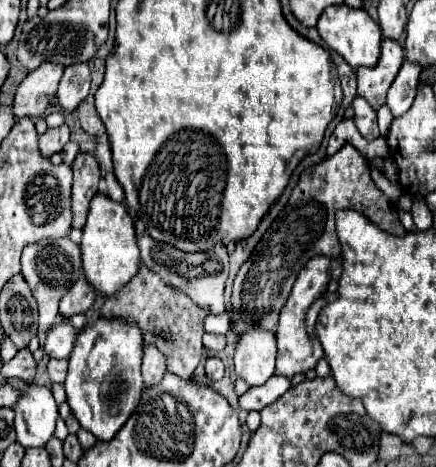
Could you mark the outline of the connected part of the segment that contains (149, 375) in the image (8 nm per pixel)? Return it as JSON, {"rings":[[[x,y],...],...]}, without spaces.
{"rings":[[[145,346],[143,350],[143,380],[145,386],[155,386],[165,374],[165,358],[155,350],[155,346]]]}

